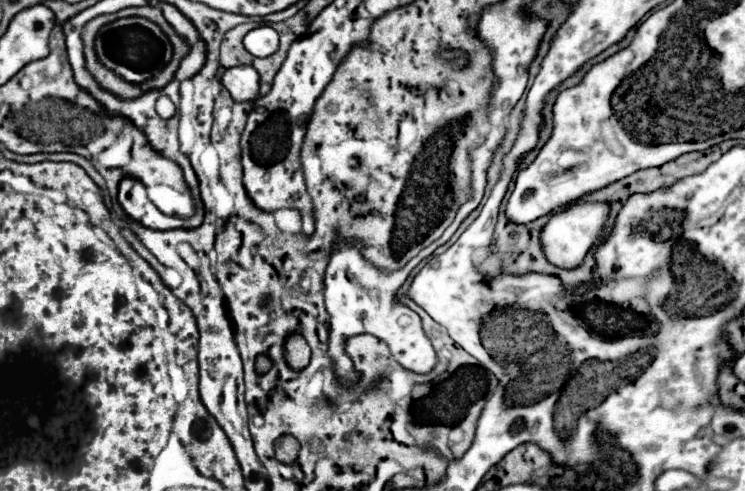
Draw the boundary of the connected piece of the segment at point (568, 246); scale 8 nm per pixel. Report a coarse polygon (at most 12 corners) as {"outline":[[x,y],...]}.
{"outline":[[574,204],[542,230],[546,258],[582,264],[608,218],[608,204]]}

